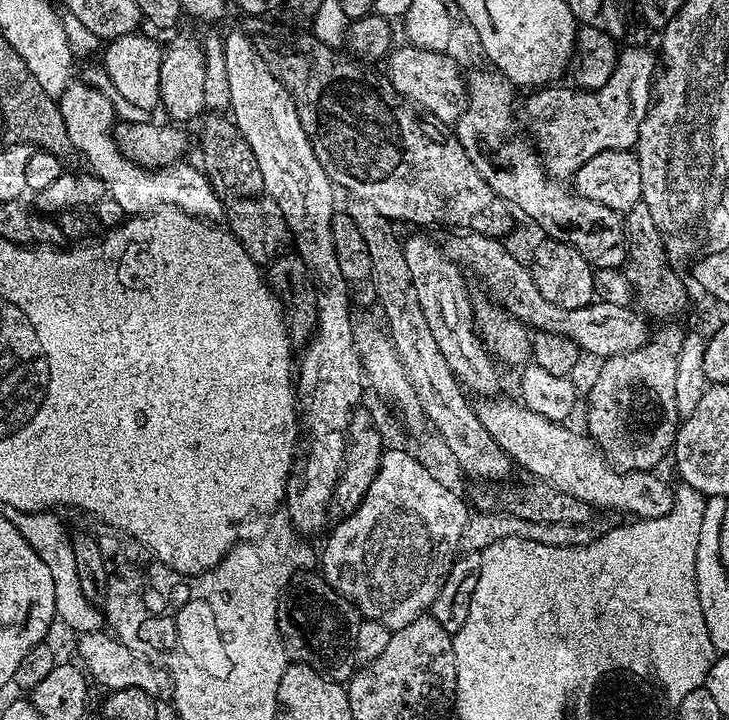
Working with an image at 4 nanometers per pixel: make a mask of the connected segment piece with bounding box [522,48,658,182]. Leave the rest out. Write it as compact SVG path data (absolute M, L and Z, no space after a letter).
M628 48L619 53L616 69L606 86L591 90L544 86L533 91L524 108L522 104L522 112L528 115L526 128L532 131L535 151L540 153L548 175L564 182L567 176L575 177L580 167L596 154L635 149L644 120L654 104L657 76L657 57L655 60L644 48Z

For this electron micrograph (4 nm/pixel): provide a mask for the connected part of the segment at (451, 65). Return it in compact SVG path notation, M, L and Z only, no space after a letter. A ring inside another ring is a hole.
M413 46L397 47L387 61L386 75L398 91L419 106L429 117L445 125L455 125L464 112L466 103L466 76L447 51L420 49Z

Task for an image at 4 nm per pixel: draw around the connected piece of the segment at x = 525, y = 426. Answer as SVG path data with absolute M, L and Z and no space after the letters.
M490 398L480 406L477 405L476 411L479 421L490 431L498 446L502 446L517 469L525 468L529 472L529 477L537 481L554 486L582 502L586 502L594 510L600 508L613 508L616 512L629 512L629 517L649 520L650 518L662 518L672 512L676 505L676 494L673 485L668 485L666 481L659 480L655 471L651 472L620 472L609 464L604 457L603 450L598 447L592 437L583 431L575 432L564 422L557 422L550 418L542 418L542 414L534 414L523 402L512 400L500 400L501 398Z

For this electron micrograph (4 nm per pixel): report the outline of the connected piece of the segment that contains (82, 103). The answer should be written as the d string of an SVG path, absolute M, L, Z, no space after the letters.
M73 82L68 85L68 89L58 98L62 122L66 124L66 134L70 136L70 142L73 149L84 155L84 160L92 175L97 176L103 182L107 195L122 206L122 210L127 212L129 217L143 216L149 212L163 210L165 208L177 208L191 216L201 218L216 218L216 216L225 211L225 201L216 193L214 186L208 177L204 175L199 167L196 168L189 162L173 164L170 168L142 168L140 165L130 162L120 152L120 147L116 144L114 135L114 125L117 123L116 116L112 113L112 104L104 97L105 93L101 89L93 88L91 83Z

